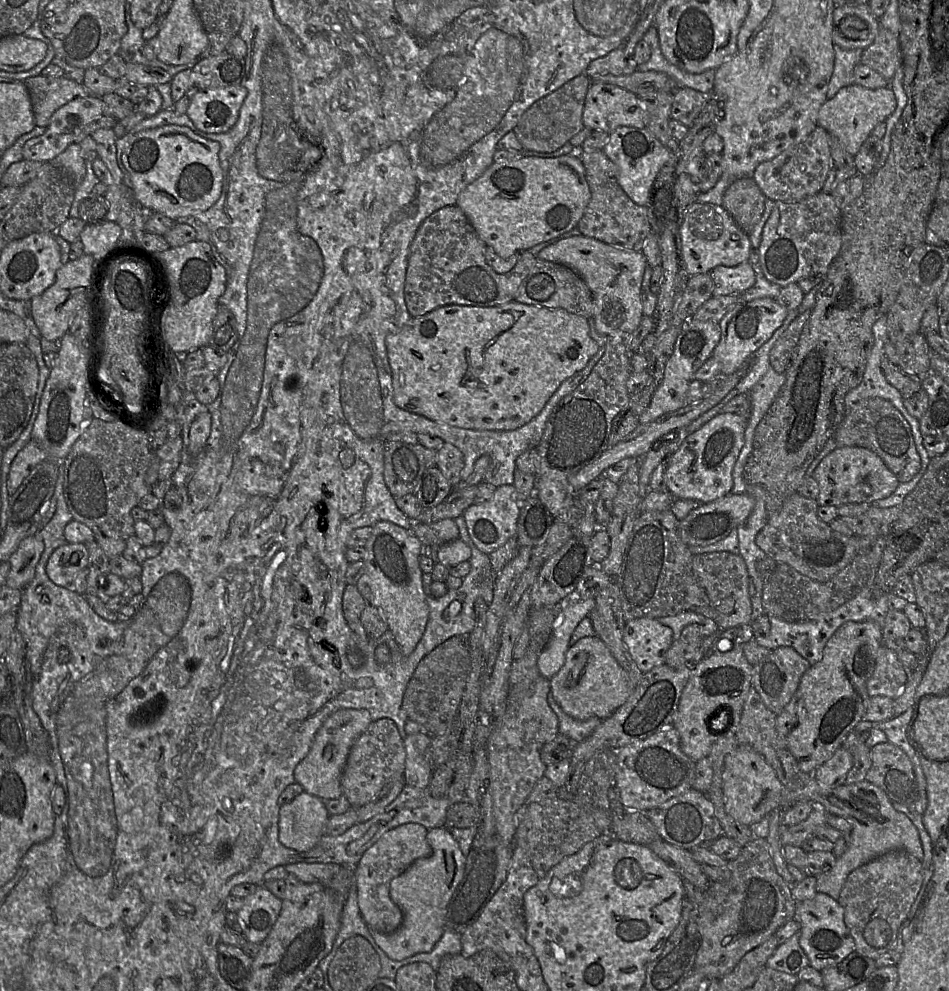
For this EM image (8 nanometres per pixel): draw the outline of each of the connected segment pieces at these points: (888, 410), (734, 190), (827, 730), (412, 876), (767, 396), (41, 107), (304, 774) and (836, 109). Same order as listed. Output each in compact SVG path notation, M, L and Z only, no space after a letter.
M866 398L845 409L833 438L837 447L858 446L876 453L900 483L910 481L920 470L920 456L911 426L901 412L886 399Z
M743 177L734 180L726 190L722 206L737 225L749 233L762 217L765 199L753 177Z
M849 621L844 623L826 643L821 660L804 673L795 694L782 712L777 715L777 733L803 772L810 773L828 761L842 746L847 735L863 720L870 699L867 682L873 674L878 652L882 645L882 628L876 622Z
M449 829L428 830L427 841L432 849L431 855L416 860L390 882L390 898L403 913L400 927L390 934L370 930L376 944L393 961L433 950L444 933L447 905L464 875L466 856Z
M771 366L750 390L750 414L747 418L744 444L752 444L755 430L775 400L786 380L785 374L776 372Z
M37 75L23 81L31 99L36 126L47 127L52 114L61 106L90 95L83 83L66 76L47 77Z
M344 708L332 713L317 731L306 757L296 766L295 781L323 801L342 796L340 781L350 748L371 722L368 710Z
M857 84L841 88L830 99L827 99L818 112L817 123L823 127L830 136L837 137L845 149L855 155L863 142L871 135L875 126L886 119L896 109L896 97L891 88L881 87L867 89Z

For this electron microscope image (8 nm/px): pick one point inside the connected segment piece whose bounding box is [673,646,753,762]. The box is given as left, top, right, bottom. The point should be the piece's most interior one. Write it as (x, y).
(718, 685)

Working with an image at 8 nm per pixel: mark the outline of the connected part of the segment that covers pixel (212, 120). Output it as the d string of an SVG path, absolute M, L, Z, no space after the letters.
M242 85L198 90L186 114L203 132L225 133L237 122L247 94Z

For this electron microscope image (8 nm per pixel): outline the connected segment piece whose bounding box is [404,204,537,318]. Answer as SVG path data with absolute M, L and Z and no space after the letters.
M456 204L441 208L427 217L418 228L410 246L404 284L404 298L410 315L413 318L420 317L445 305L493 307L515 301L514 297L537 257L529 250L523 251L519 254L515 267L508 273L500 274L485 260L485 246L487 245L478 236L465 213Z

